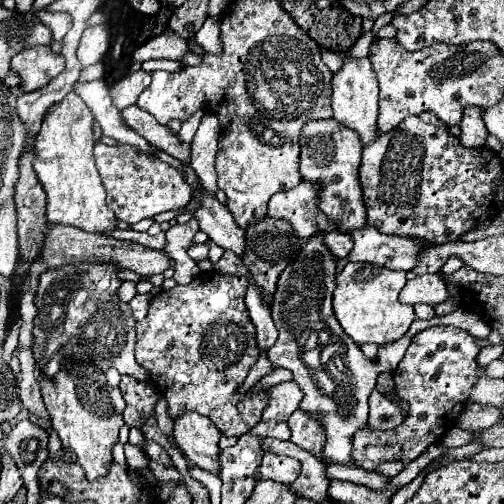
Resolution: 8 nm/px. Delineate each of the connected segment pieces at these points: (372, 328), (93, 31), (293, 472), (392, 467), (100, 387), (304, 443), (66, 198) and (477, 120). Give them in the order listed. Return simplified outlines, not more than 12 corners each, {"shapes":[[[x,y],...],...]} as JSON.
{"shapes":[[[348,263],[334,315],[356,343],[386,345],[416,319],[404,271]],[[106,25],[82,33],[76,55],[82,67],[98,63],[108,49]],[[264,453],[256,481],[292,483],[300,461],[288,455]],[[399,461],[380,464],[375,471],[394,477],[404,469]],[[88,363],[42,377],[62,449],[88,481],[112,467],[124,399]],[[306,413],[288,419],[290,441],[322,459],[324,431]],[[72,89],[44,117],[34,171],[48,223],[116,229],[94,115]],[[466,107],[460,123],[464,147],[484,147],[490,135],[482,109]]]}

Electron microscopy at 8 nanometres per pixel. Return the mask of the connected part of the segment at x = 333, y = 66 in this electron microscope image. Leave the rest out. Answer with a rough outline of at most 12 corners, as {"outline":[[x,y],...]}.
{"outline":[[322,49],[322,61],[336,73],[344,57],[336,51]]}

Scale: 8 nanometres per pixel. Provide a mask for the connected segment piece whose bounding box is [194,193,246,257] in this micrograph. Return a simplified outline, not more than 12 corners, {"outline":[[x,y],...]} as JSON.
{"outline":[[204,193],[194,217],[222,249],[246,247],[226,205]]}

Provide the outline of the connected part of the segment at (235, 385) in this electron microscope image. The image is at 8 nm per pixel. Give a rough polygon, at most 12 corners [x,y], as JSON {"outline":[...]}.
{"outline":[[204,271],[150,301],[136,361],[168,415],[248,433],[268,391],[244,277]]}

